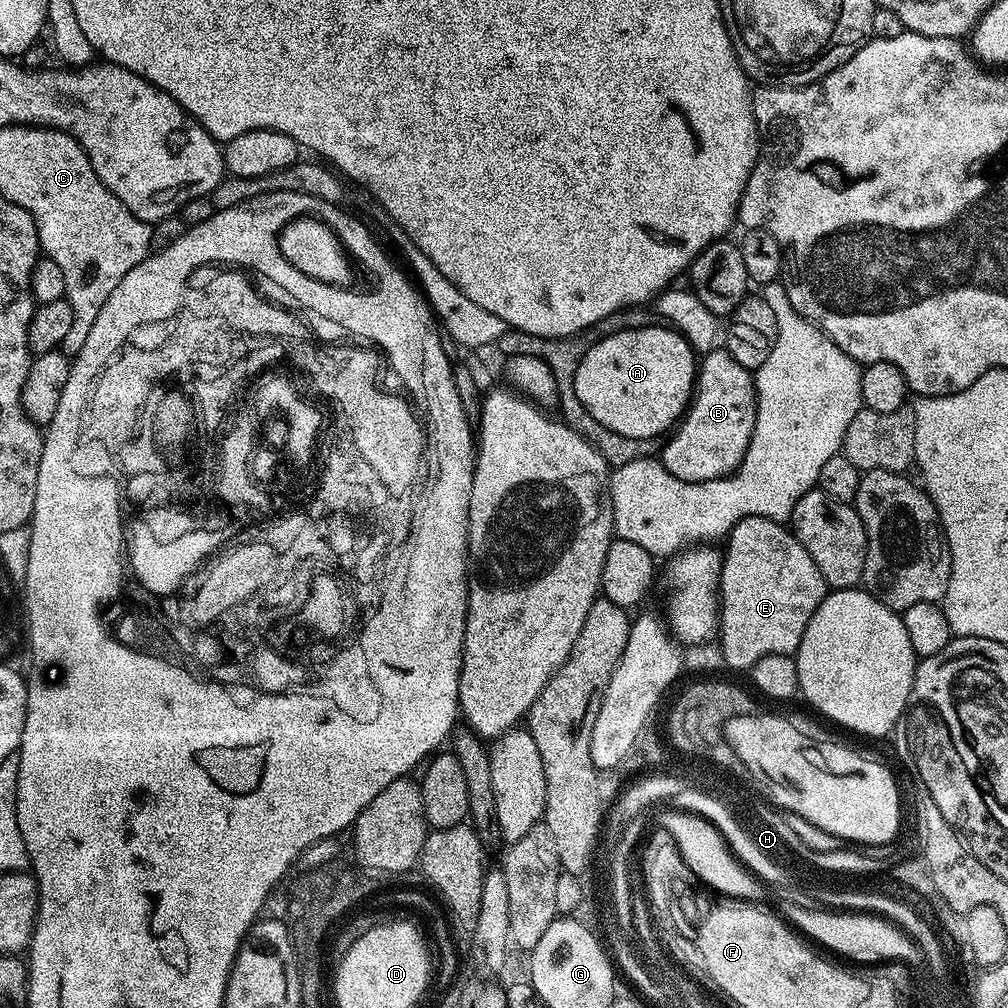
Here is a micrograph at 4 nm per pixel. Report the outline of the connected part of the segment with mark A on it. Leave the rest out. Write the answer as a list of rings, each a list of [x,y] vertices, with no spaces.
[[[668,326],[631,328],[615,332],[613,336],[604,336],[598,343],[592,344],[590,350],[586,350],[576,371],[576,400],[614,435],[625,436],[628,440],[648,440],[651,436],[663,437],[685,415],[697,379],[697,353],[692,351],[679,332]]]

